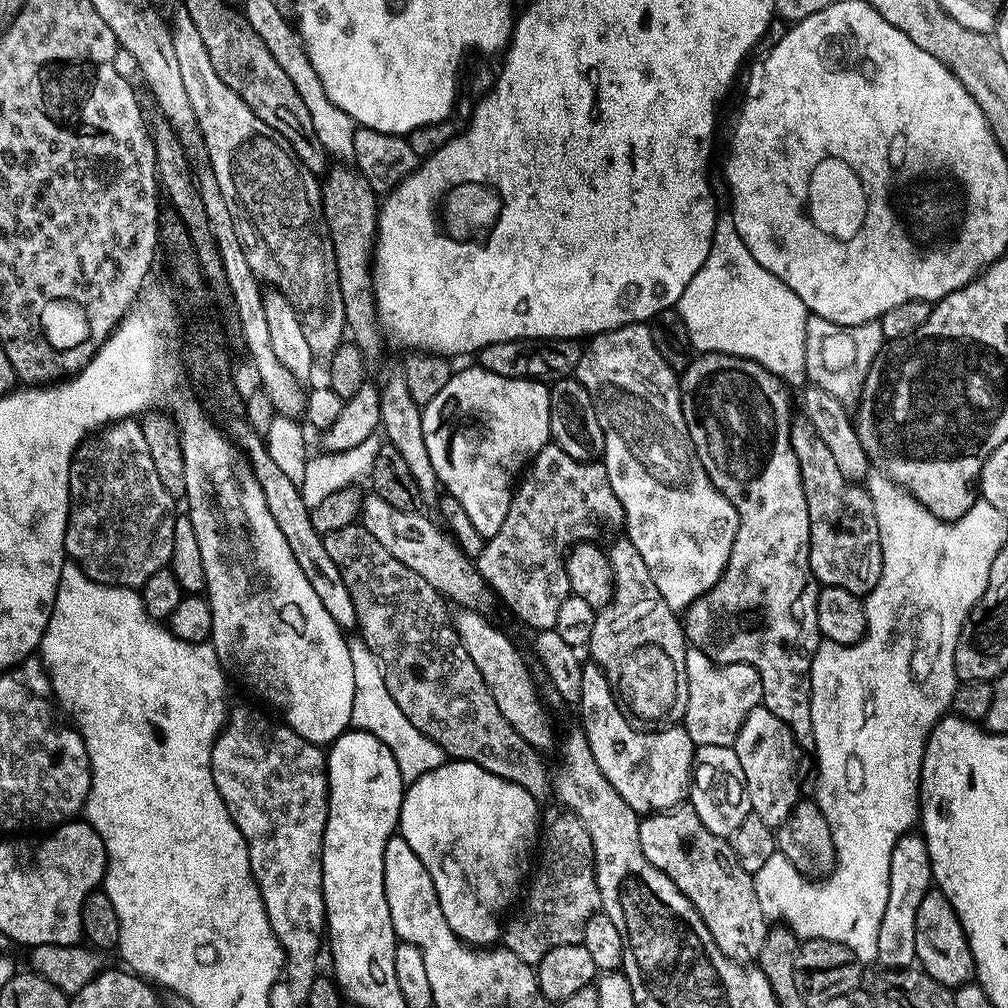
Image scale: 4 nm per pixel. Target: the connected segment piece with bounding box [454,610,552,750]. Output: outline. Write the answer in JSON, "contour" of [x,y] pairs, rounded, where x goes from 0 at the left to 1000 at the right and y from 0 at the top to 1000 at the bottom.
{"contour":[[[456,605],[450,614],[450,622],[452,630],[456,632],[456,640],[462,645],[462,649],[466,653],[466,657],[470,657],[470,661],[474,661],[474,665],[478,669],[478,673],[483,677],[486,688],[492,696],[494,696],[494,704],[498,704],[498,708],[502,712],[502,716],[506,716],[506,720],[510,720],[510,724],[514,724],[514,728],[527,738],[533,744],[541,744],[548,738],[548,718],[544,715],[544,706],[540,703],[540,698],[536,695],[536,690],[532,688],[532,679],[528,676],[528,667],[520,660],[520,655],[516,652],[514,644],[508,640],[508,635],[500,627],[495,627],[476,605]]]}

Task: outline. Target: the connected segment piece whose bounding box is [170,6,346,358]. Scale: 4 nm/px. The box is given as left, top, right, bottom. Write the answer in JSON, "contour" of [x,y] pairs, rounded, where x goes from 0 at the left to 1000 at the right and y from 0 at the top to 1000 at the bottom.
{"contour":[[[181,6],[176,7],[175,21],[171,20],[169,24],[173,42],[174,55],[177,58],[178,68],[181,69],[181,80],[185,92],[188,93],[188,103],[191,105],[192,113],[195,115],[195,123],[199,127],[200,137],[203,139],[204,149],[207,150],[208,163],[211,165],[212,174],[216,181],[216,186],[220,190],[220,196],[223,197],[225,204],[228,206],[228,212],[234,219],[234,228],[237,230],[238,238],[242,243],[244,252],[244,260],[248,262],[248,267],[253,271],[259,279],[270,282],[274,288],[287,290],[285,297],[289,304],[295,310],[295,315],[298,316],[300,329],[303,331],[304,340],[308,343],[311,354],[324,355],[333,350],[333,346],[337,344],[343,333],[343,322],[341,320],[341,305],[339,304],[339,288],[335,288],[335,268],[331,260],[331,244],[327,240],[327,232],[325,225],[321,219],[321,205],[317,199],[318,180],[310,173],[304,165],[298,163],[298,158],[290,151],[280,136],[278,136],[272,128],[254,117],[249,112],[247,105],[228,87],[220,83],[216,75],[212,71],[212,67],[208,63],[208,52],[206,44],[200,42],[200,34],[196,30],[196,26],[192,26],[192,22],[188,18],[188,14]]]}

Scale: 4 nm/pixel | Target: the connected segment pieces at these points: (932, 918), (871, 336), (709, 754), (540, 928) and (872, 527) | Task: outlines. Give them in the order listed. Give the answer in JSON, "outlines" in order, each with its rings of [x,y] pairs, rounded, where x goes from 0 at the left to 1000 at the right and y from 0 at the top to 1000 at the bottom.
{"outlines":[[[[922,883],[911,898],[907,920],[907,938],[912,959],[927,974],[945,982],[963,975],[968,966],[968,955],[960,938],[960,929],[954,923],[954,915],[950,915],[950,907],[946,907],[946,899],[931,883]]],[[[803,313],[800,319],[802,381],[827,391],[839,403],[844,402],[852,394],[863,363],[878,340],[872,317],[851,323],[831,323],[814,313]]],[[[693,740],[688,746],[689,762],[685,771],[685,797],[696,812],[700,823],[719,831],[725,830],[728,823],[743,809],[744,803],[739,797],[738,769],[732,756],[729,741]]],[[[563,804],[559,807],[544,822],[539,822],[538,836],[534,841],[536,858],[527,866],[528,878],[524,881],[524,890],[516,901],[516,906],[508,914],[501,916],[498,921],[498,937],[504,943],[514,946],[518,954],[529,958],[535,956],[543,944],[554,938],[563,937],[577,937],[582,913],[596,904],[595,884],[591,878],[591,852],[587,846],[587,832],[570,806]]],[[[801,419],[787,420],[786,445],[794,459],[794,473],[804,510],[804,546],[802,557],[806,570],[814,580],[843,585],[854,593],[865,588],[875,569],[875,546],[867,498],[852,479],[838,474],[827,458],[819,438],[812,435]]]]}

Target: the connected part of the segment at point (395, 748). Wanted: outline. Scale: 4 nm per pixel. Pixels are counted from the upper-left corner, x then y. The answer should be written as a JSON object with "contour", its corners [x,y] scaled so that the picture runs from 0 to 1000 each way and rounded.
{"contour":[[[356,633],[345,635],[347,657],[351,661],[351,700],[348,721],[358,726],[372,726],[374,732],[389,743],[391,752],[397,757],[397,767],[402,776],[414,774],[421,766],[434,762],[438,756],[437,741],[414,726],[406,718],[403,708],[395,704],[395,696],[387,692],[387,685],[381,680],[381,664],[375,661],[370,647],[365,646],[363,637]]]}

